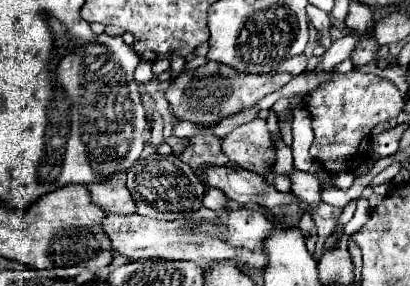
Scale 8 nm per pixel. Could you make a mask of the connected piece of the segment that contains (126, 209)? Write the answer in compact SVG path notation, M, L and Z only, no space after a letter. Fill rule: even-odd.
M90 184L90 198L100 206L106 214L132 214L134 212L134 198L130 196L124 184Z

